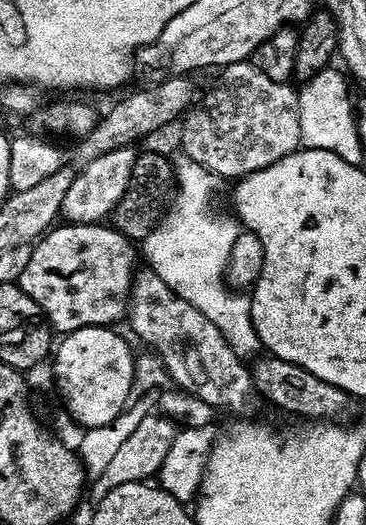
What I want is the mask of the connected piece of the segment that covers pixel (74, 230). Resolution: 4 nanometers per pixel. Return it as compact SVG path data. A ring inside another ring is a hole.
M58 223L38 238L31 248L28 267L19 275L16 284L44 311L51 330L65 335L80 327L93 325L113 326L127 316L130 303L130 285L134 282L136 245L129 237L116 231L109 224L76 225Z

